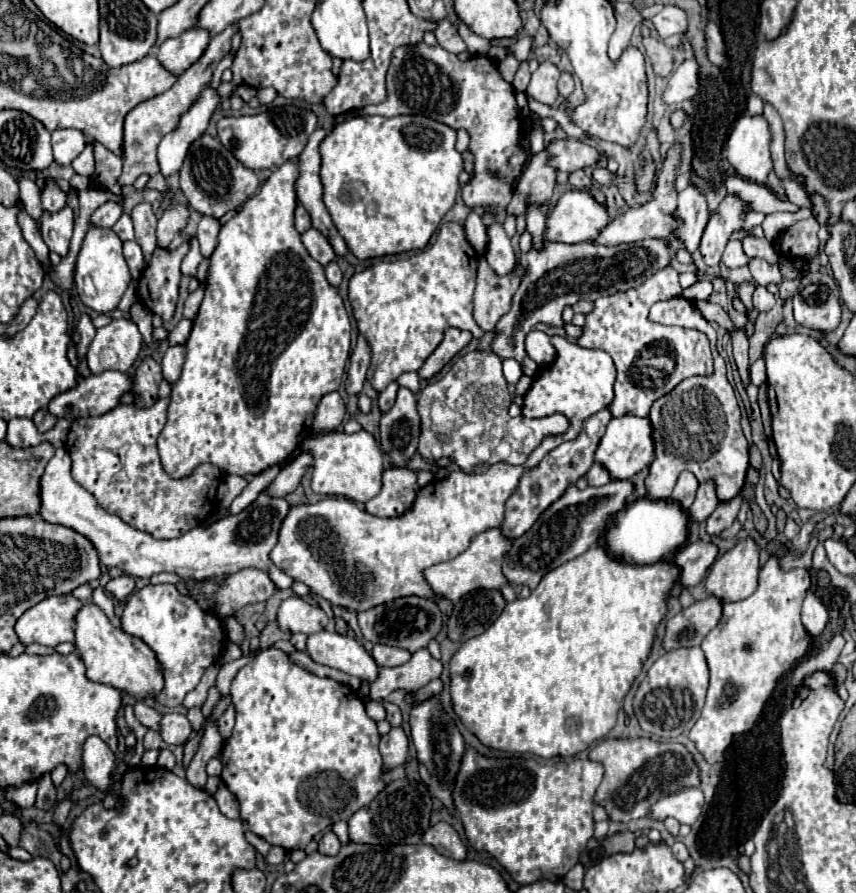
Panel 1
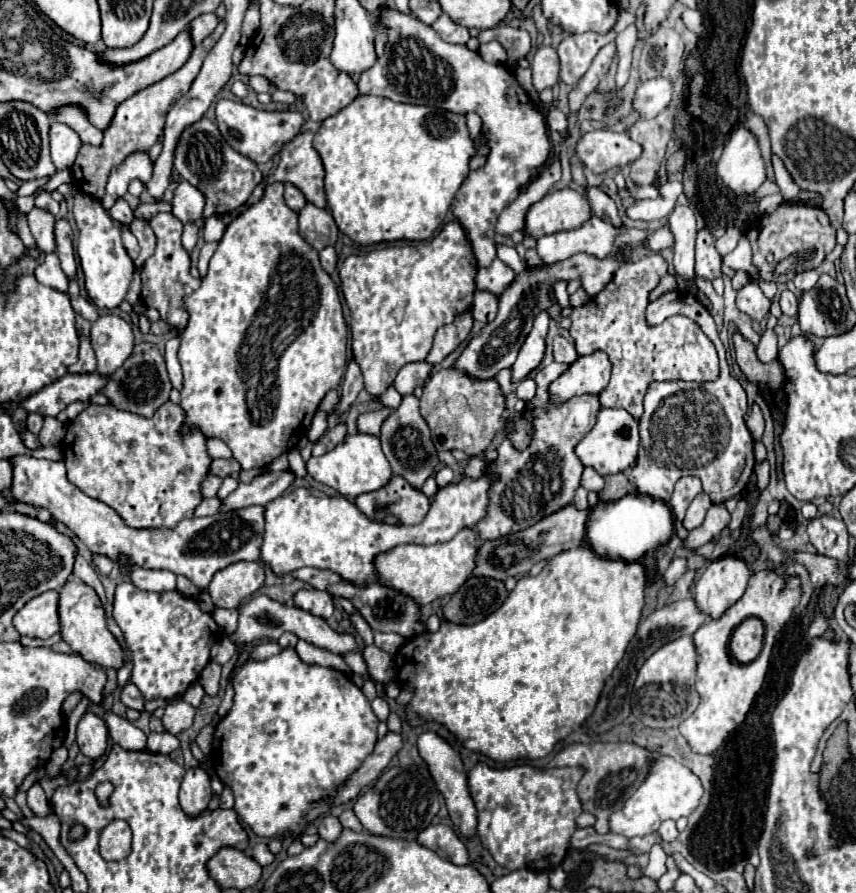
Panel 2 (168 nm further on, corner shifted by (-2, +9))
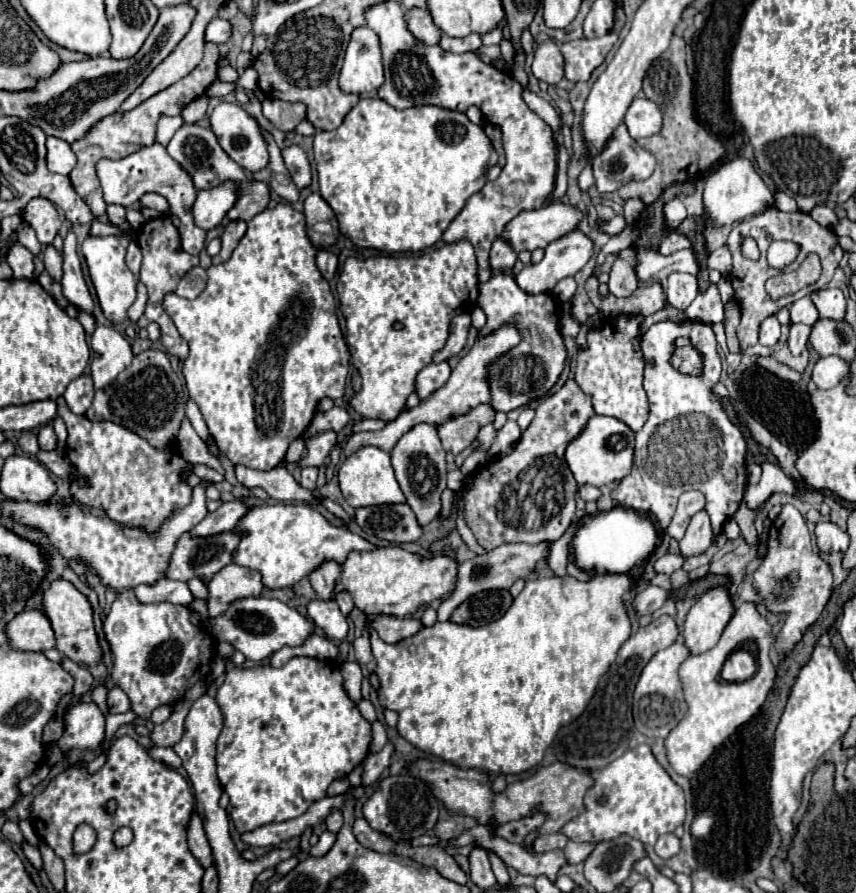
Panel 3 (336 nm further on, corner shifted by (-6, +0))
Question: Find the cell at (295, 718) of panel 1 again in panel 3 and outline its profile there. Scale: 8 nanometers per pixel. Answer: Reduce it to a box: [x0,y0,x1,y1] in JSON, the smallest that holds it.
[215,642,371,833]

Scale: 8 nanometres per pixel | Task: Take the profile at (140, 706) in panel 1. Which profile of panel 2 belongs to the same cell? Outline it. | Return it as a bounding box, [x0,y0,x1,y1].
[121,684,145,712]

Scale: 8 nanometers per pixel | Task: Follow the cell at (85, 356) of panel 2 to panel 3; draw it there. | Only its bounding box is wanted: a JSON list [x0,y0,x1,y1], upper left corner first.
[63,375,93,415]

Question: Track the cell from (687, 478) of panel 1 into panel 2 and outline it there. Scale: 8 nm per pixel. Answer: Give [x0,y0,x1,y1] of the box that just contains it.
[669,476,701,520]

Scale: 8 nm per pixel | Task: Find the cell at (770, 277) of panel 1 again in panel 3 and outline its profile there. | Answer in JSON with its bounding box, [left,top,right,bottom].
[789,323,811,357]

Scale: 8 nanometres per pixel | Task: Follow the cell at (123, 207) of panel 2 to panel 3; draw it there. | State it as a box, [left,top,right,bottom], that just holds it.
[107,205,127,229]

